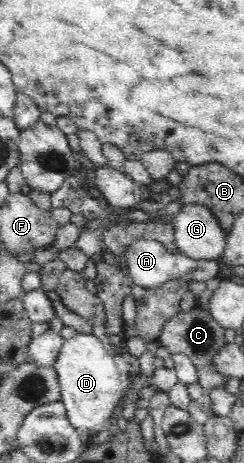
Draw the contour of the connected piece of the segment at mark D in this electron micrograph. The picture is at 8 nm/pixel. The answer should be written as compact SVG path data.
M78 333L74 338L65 340L54 366L59 383L61 384L62 398L60 402L63 402L69 421L71 421L71 424L75 428L84 428L98 432L101 426L110 420L115 408L121 403L125 394L123 384L120 380L121 375L117 369L114 356L109 356L105 348L103 348L101 341L93 334Z

